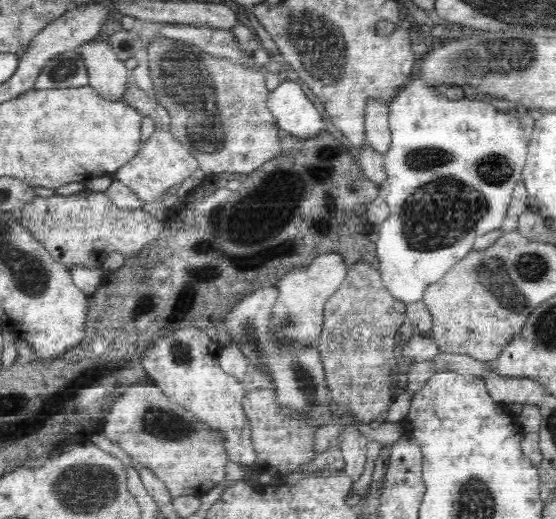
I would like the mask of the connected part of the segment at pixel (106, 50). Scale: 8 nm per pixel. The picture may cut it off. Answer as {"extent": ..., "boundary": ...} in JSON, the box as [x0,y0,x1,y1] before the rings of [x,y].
{"extent":[78,41,130,101],"boundary":[[[108,41],[86,42],[78,46],[86,64],[88,83],[104,99],[124,101],[130,71],[125,61],[118,59]]]}

